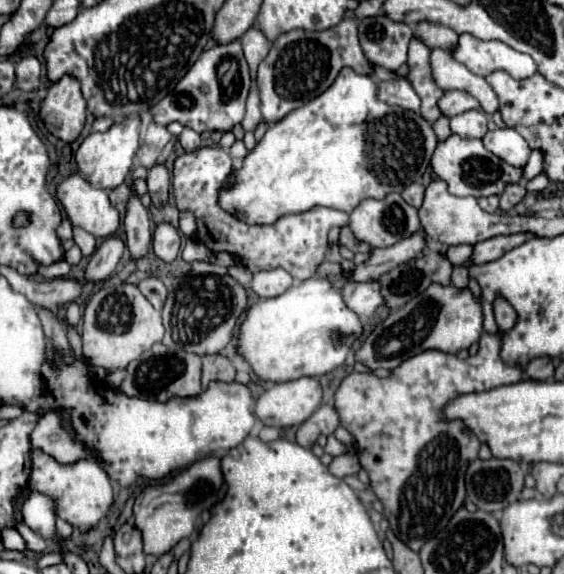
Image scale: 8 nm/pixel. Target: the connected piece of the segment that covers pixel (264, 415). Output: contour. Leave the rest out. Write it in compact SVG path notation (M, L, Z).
M299 377L275 383L255 405L255 413L263 425L291 427L301 425L321 405L323 389L315 377Z

